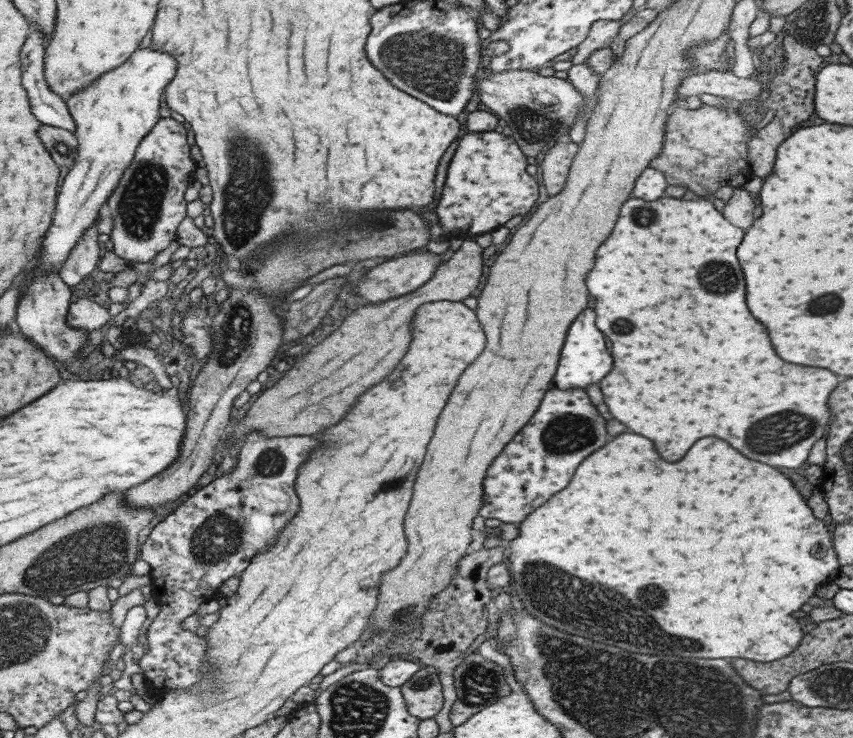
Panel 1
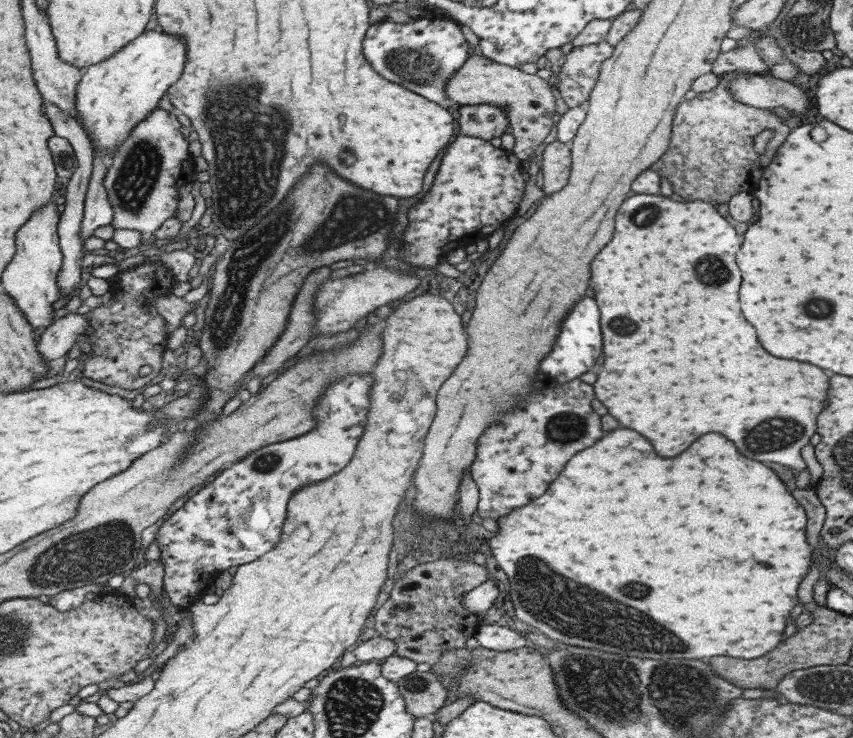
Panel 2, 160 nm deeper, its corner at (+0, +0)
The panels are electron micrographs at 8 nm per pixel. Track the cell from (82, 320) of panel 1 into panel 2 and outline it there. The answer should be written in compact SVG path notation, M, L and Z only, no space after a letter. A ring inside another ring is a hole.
M68 313L36 334L36 349L43 361L57 360L68 352L79 334L88 327L84 314Z

